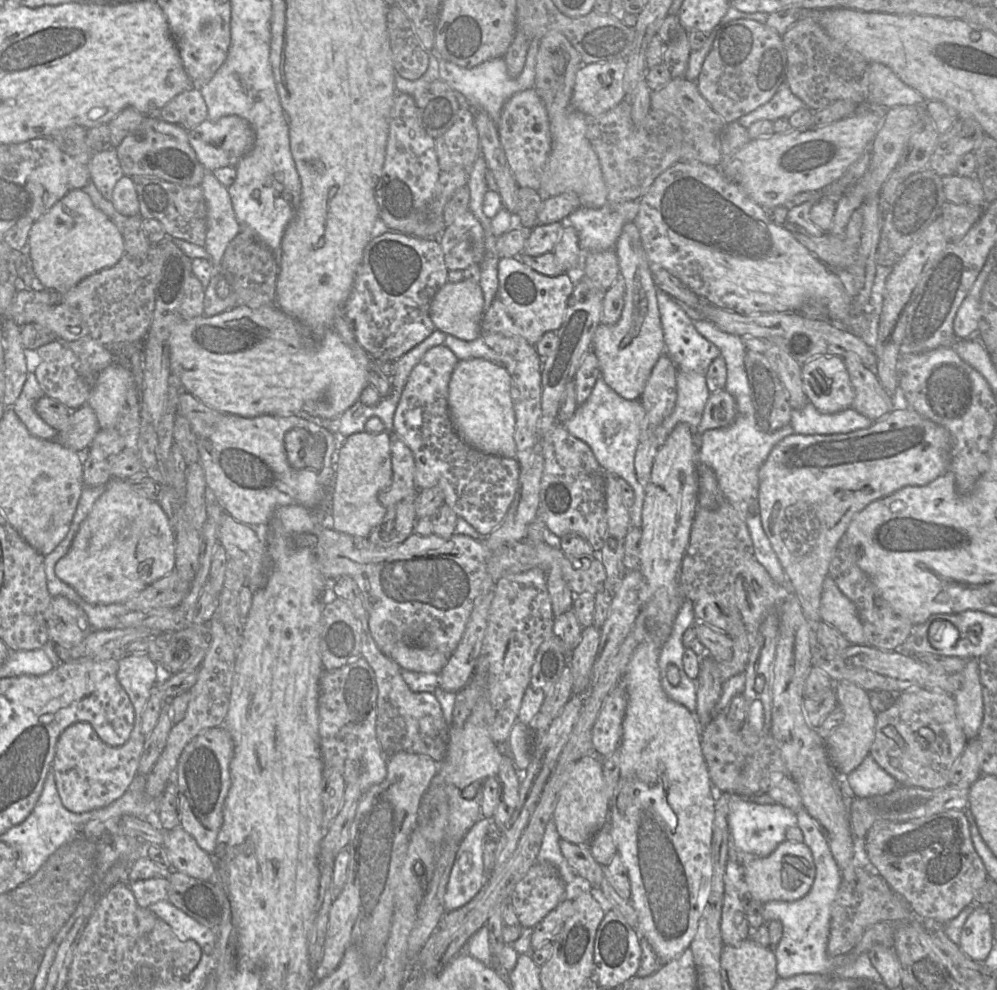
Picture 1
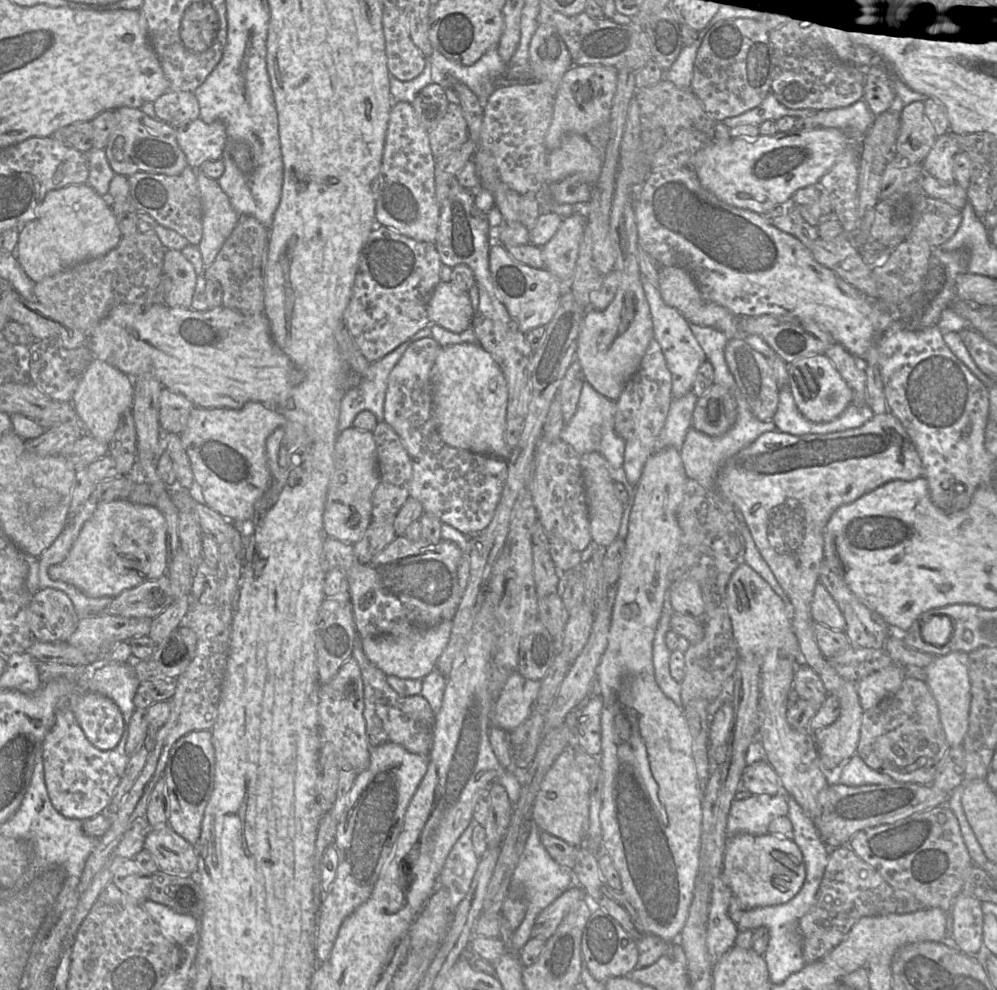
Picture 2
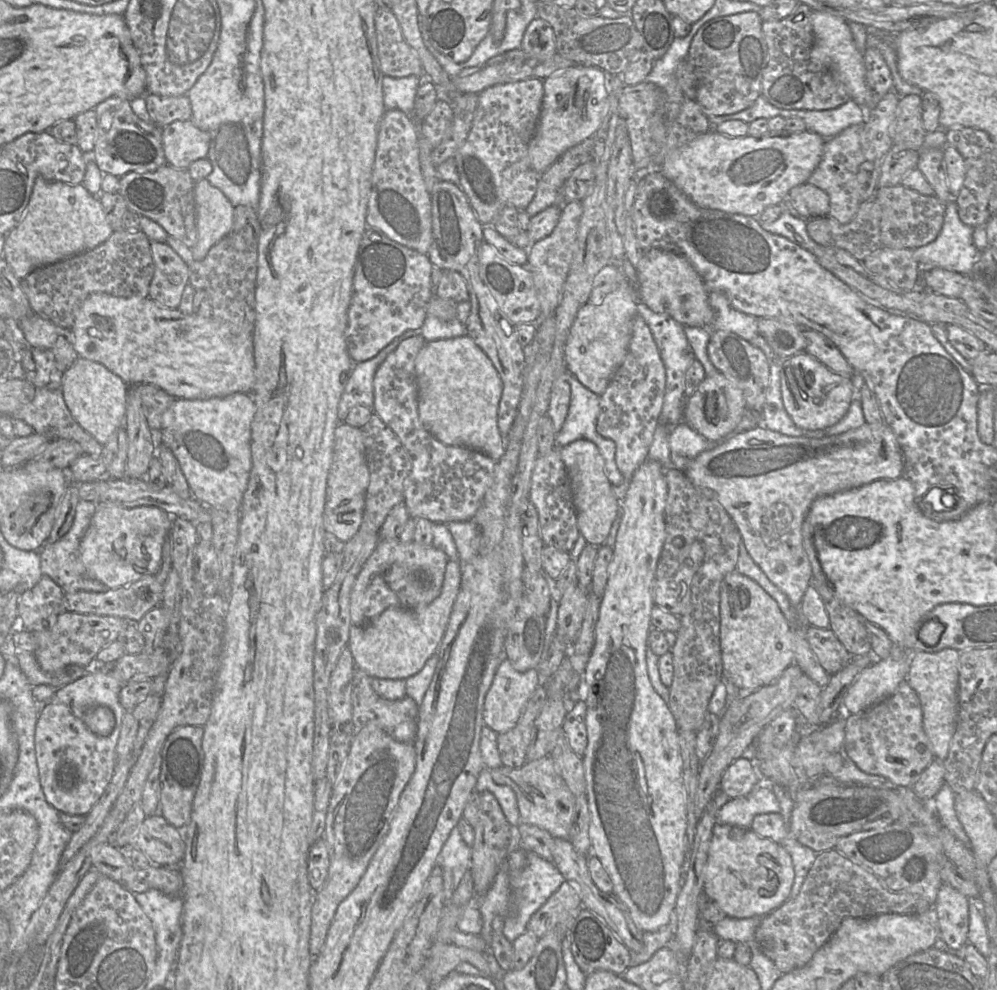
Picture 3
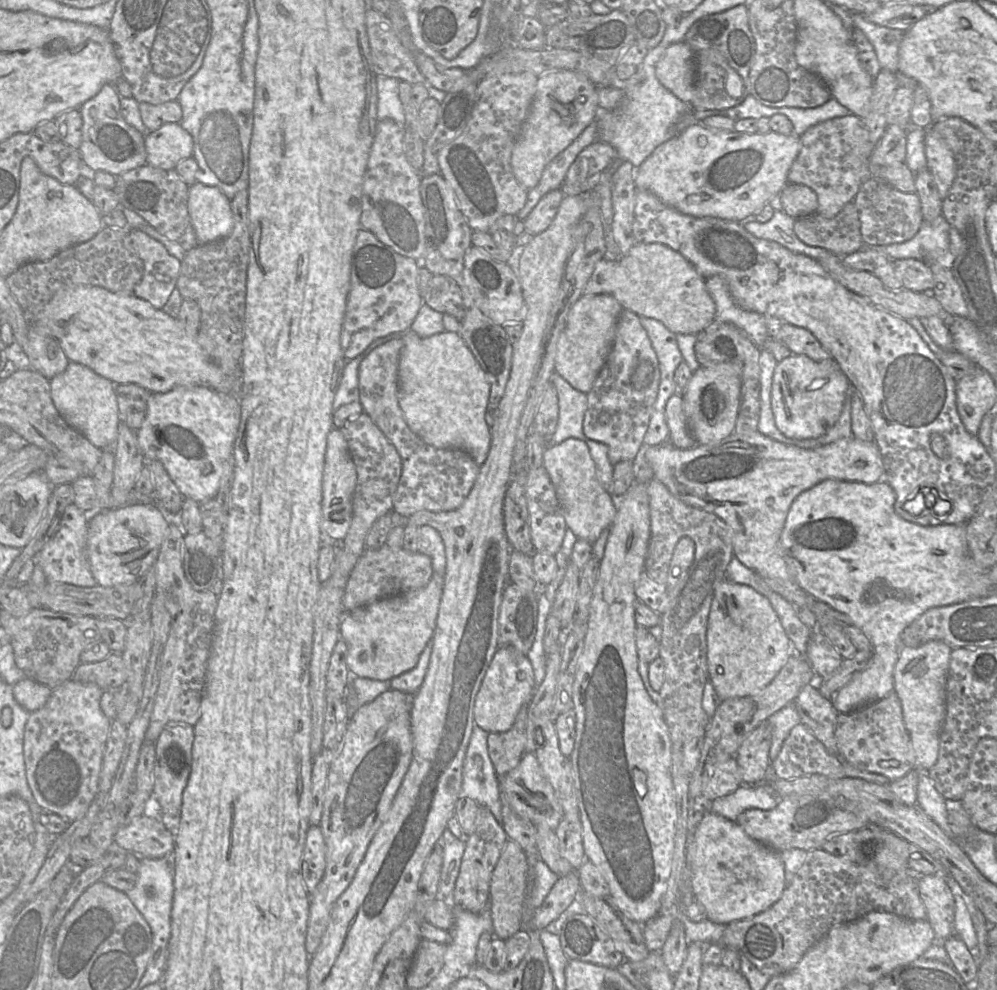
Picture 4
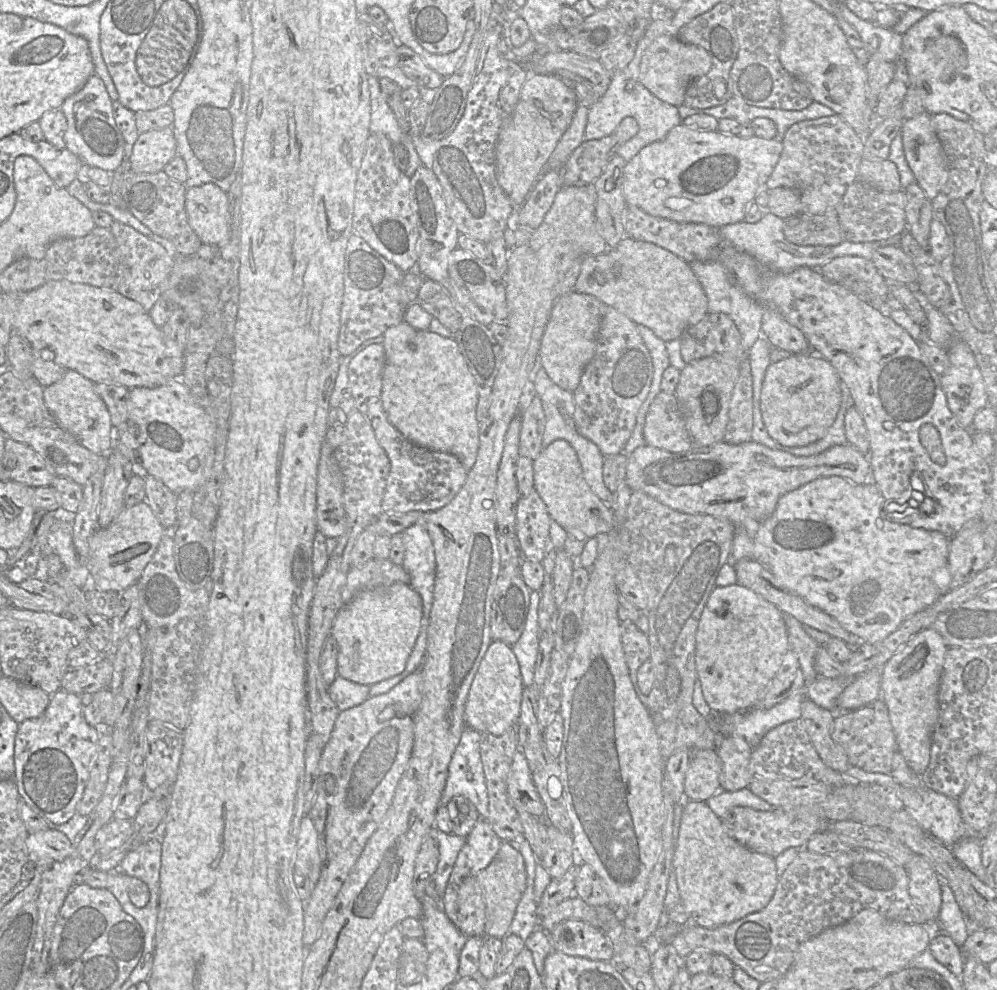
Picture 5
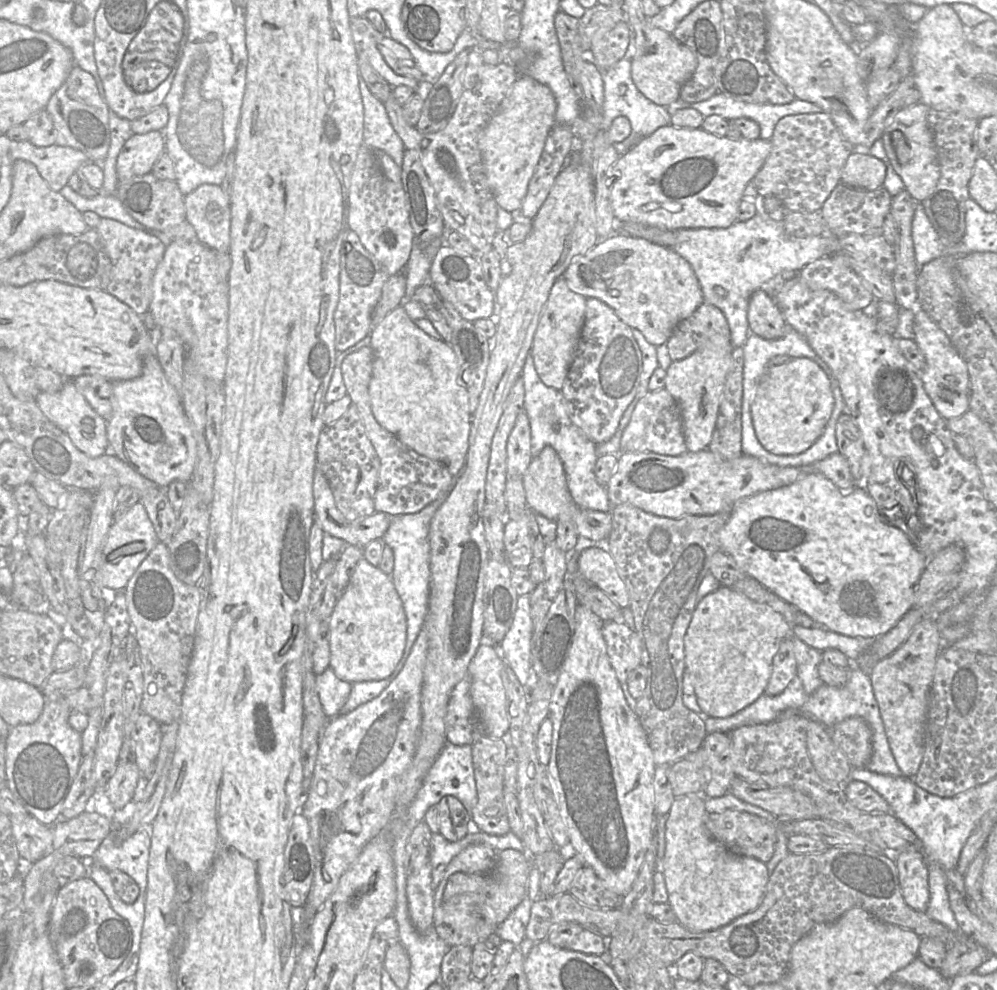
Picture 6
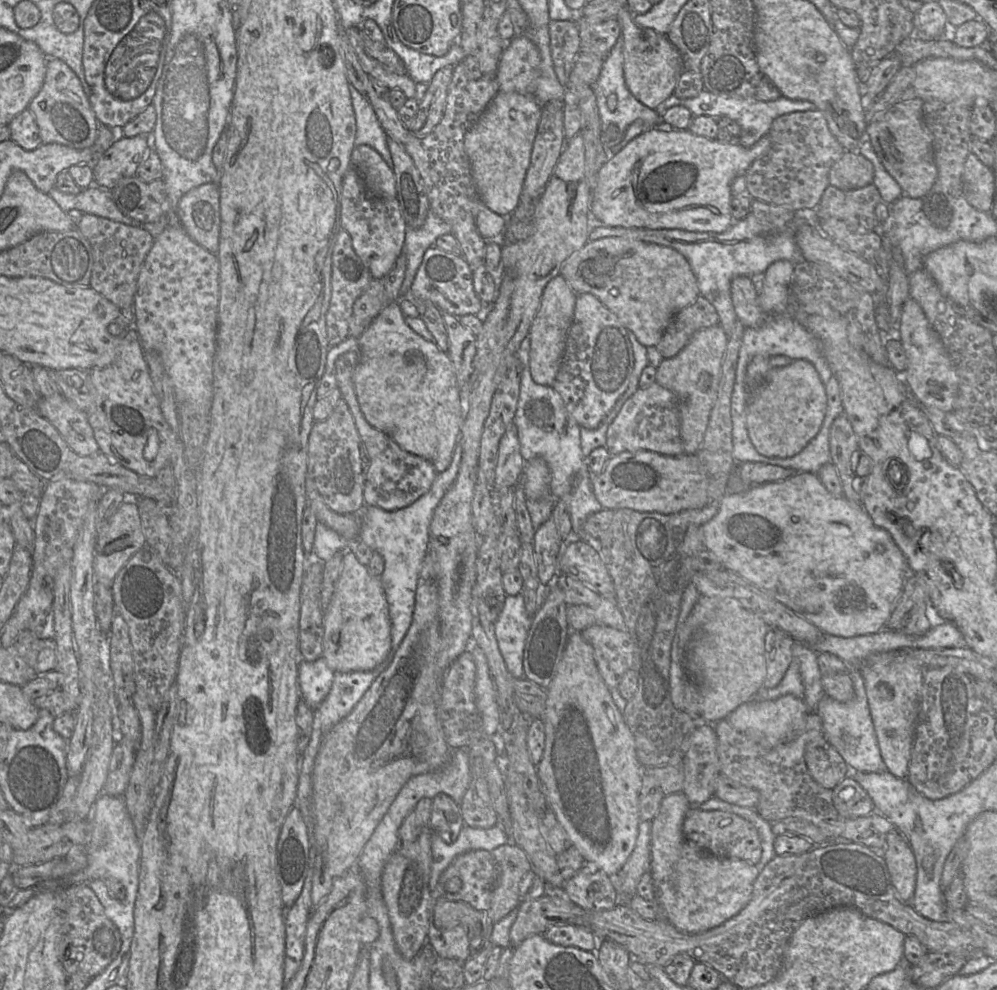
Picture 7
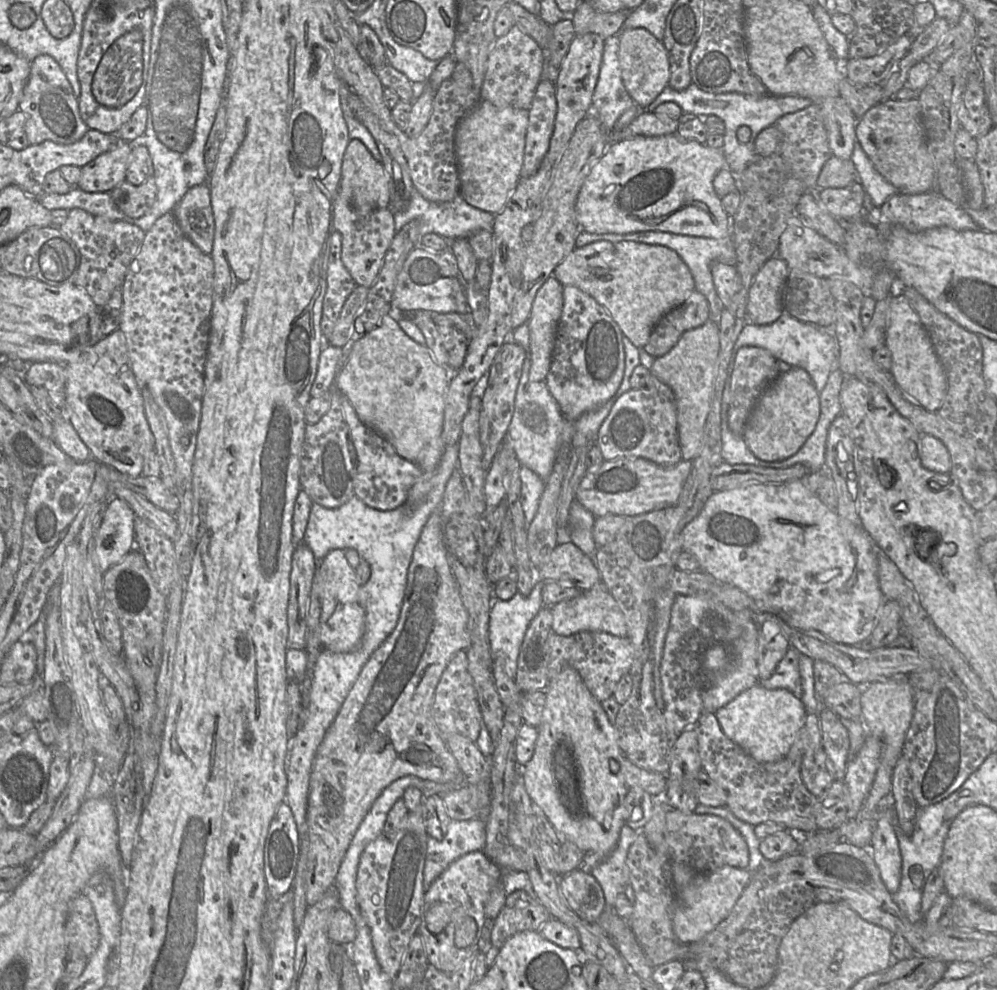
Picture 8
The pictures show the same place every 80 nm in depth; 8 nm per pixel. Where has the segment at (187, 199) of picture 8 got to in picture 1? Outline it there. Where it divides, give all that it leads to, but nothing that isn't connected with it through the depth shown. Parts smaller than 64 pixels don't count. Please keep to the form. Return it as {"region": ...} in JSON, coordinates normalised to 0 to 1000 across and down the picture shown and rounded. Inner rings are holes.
{"region":[[[207,174],[201,186],[208,207],[208,233],[205,251],[214,267],[220,267],[229,246],[242,227],[235,213],[229,191]]]}

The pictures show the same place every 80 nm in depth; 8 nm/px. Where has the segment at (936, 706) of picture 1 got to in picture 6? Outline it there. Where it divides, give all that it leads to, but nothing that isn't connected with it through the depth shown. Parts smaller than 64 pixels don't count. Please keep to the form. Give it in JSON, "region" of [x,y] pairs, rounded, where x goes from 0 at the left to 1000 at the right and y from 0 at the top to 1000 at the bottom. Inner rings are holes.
{"region":[[[864,724],[850,725],[832,736],[836,749],[857,776],[869,776],[875,760],[875,737]]]}

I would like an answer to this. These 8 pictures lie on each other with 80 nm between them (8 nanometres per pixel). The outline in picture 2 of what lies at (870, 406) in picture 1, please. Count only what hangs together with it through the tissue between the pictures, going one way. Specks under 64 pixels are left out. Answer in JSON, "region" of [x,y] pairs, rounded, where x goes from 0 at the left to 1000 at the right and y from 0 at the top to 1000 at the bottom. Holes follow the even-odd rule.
{"region":[[[837,347],[826,358],[857,396],[857,407],[868,408],[869,375],[865,364],[854,359],[843,347]]]}

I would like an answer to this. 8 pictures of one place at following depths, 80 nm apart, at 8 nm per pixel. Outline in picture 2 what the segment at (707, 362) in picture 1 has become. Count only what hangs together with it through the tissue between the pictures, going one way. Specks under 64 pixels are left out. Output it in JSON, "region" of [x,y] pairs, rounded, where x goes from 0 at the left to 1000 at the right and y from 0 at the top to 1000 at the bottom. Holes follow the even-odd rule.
{"region":[[[643,279],[647,299],[651,306],[655,324],[656,342],[661,346],[674,380],[675,403],[689,398],[697,385],[701,371],[709,365],[708,358],[695,338],[692,326],[677,311],[670,309],[664,302],[659,290]]]}

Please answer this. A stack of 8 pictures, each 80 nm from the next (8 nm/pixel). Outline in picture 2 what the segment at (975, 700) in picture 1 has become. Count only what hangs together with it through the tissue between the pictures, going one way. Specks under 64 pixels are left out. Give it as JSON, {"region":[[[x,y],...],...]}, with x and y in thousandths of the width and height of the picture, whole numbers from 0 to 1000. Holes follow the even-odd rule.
{"region":[[[954,659],[950,662],[939,663],[926,677],[927,689],[931,692],[940,708],[943,727],[953,755],[964,754],[972,735],[974,715],[974,691],[972,686],[971,661]]]}

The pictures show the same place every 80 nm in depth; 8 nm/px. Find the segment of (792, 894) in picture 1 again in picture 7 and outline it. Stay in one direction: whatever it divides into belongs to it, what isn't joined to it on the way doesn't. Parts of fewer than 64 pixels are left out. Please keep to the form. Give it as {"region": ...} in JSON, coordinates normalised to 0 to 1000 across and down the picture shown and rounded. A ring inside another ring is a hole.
{"region":[[[676,801],[665,806],[658,824],[653,828],[653,883],[655,885],[655,891],[657,895],[657,910],[660,911],[666,918],[666,927],[673,933],[675,933],[683,941],[690,943],[699,943],[706,942],[723,934],[724,932],[728,931],[729,929],[740,923],[750,913],[755,901],[756,891],[758,890],[762,882],[762,878],[759,876],[758,873],[752,873],[745,869],[722,867],[716,865],[702,858],[697,853],[691,851],[685,842],[685,830],[689,820],[693,816],[695,816],[695,814],[692,812],[689,805],[685,801]]]}

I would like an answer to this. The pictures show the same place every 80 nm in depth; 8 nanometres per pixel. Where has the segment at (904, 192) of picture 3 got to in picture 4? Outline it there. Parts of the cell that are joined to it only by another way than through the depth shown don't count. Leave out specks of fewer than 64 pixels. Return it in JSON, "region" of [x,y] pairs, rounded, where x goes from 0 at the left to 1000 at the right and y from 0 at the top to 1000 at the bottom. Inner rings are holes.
{"region":[[[872,180],[864,187],[855,205],[861,211],[868,247],[884,248],[911,243],[921,235],[927,224],[923,201],[918,194],[904,194],[879,180]]]}

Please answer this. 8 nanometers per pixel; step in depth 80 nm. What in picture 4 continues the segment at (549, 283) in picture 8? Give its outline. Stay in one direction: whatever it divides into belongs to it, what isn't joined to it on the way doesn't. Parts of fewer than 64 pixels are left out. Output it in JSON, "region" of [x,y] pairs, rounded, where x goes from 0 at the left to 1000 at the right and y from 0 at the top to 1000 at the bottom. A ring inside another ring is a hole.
{"region":[[[589,298],[579,303],[569,315],[557,363],[557,376],[576,393],[589,398],[612,357],[619,323],[625,314],[614,298]]]}

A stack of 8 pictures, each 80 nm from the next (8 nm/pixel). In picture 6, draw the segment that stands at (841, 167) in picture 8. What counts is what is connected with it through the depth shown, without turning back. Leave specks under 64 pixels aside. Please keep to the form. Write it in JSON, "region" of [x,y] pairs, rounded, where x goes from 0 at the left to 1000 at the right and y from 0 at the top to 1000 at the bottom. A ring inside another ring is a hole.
{"region":[[[856,154],[845,171],[844,186],[867,192],[886,190],[889,174],[890,168],[885,162]]]}

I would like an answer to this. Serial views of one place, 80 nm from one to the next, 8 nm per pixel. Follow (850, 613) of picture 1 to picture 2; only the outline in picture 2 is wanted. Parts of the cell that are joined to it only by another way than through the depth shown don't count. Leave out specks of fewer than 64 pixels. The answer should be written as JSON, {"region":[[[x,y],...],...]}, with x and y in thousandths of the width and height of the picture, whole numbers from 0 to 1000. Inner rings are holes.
{"region":[[[820,589],[813,610],[813,621],[817,629],[827,631],[839,637],[847,638],[848,624],[829,595]]]}

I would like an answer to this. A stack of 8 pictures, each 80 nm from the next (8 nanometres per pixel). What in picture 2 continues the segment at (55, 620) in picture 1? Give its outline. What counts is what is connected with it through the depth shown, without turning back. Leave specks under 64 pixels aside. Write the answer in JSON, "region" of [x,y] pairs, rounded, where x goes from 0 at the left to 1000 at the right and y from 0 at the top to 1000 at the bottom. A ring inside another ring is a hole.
{"region":[[[54,594],[33,599],[28,613],[28,627],[38,647],[66,647],[78,632],[80,622],[71,605]]]}

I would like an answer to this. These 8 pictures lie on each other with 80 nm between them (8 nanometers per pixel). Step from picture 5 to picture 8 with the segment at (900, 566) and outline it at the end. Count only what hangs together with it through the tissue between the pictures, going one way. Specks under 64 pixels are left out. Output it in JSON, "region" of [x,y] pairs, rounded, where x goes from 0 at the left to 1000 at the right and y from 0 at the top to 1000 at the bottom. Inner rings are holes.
{"region":[[[805,484],[785,489],[750,490],[717,497],[709,504],[702,518],[685,534],[684,554],[686,558],[698,563],[704,577],[741,594],[759,609],[781,617],[796,632],[821,637],[843,651],[859,653],[868,647],[874,641],[880,629],[881,619],[888,608],[881,586],[880,560],[885,556],[863,530],[843,523],[839,515],[834,515],[824,508],[819,499],[811,495]]]}

